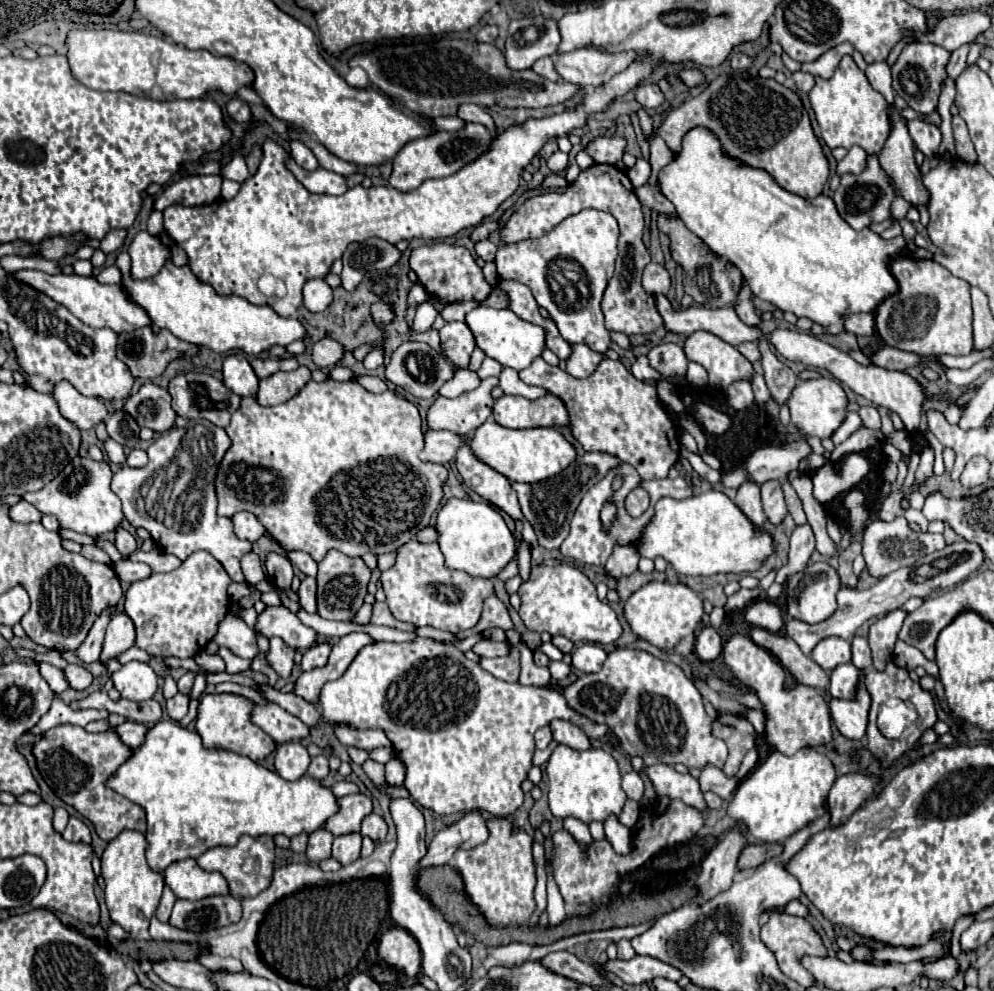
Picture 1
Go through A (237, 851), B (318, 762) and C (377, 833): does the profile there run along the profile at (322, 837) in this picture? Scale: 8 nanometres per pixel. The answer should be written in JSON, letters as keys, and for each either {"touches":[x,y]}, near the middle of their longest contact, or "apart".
{"A":"apart","B":"apart","C":"apart"}

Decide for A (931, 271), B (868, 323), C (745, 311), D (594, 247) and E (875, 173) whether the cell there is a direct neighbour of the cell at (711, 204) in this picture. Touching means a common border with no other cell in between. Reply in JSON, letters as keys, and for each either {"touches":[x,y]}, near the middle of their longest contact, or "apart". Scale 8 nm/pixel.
{"A":{"touches":[894,279]},"B":{"touches":[852,314]},"C":{"touches":[749,286]},"D":"apart","E":{"touches":[844,219]}}

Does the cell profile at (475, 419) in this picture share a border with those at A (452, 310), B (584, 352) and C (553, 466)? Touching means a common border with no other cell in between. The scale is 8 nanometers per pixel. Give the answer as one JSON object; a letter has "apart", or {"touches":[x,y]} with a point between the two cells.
{"A":"apart","B":"apart","C":{"touches":[479,425]}}

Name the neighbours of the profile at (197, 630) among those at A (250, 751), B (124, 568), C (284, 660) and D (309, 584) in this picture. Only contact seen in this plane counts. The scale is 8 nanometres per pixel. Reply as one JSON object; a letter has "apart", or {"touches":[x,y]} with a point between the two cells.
{"A":"apart","B":{"touches":[141,579]},"C":"apart","D":"apart"}

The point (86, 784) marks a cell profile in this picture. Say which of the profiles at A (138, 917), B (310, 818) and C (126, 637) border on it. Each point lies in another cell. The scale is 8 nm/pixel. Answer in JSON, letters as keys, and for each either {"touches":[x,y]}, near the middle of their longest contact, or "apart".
{"A":{"touches":[124,830]},"B":{"touches":[123,795]},"C":"apart"}

